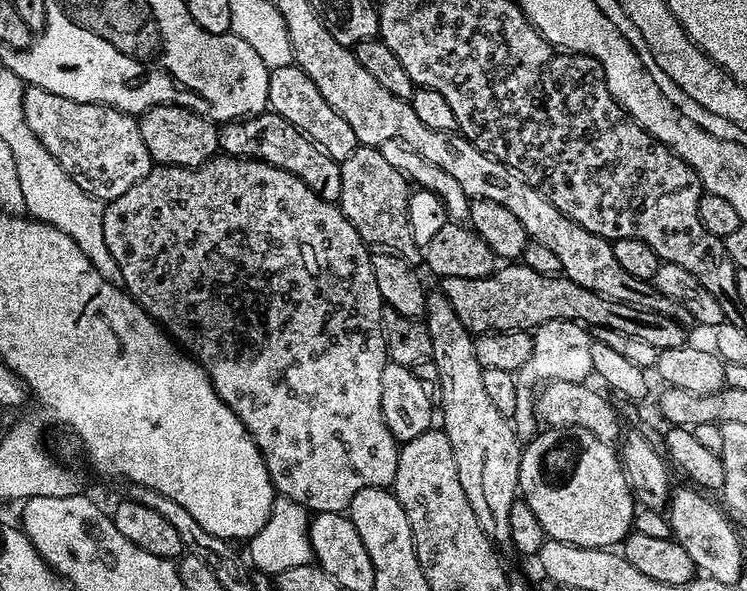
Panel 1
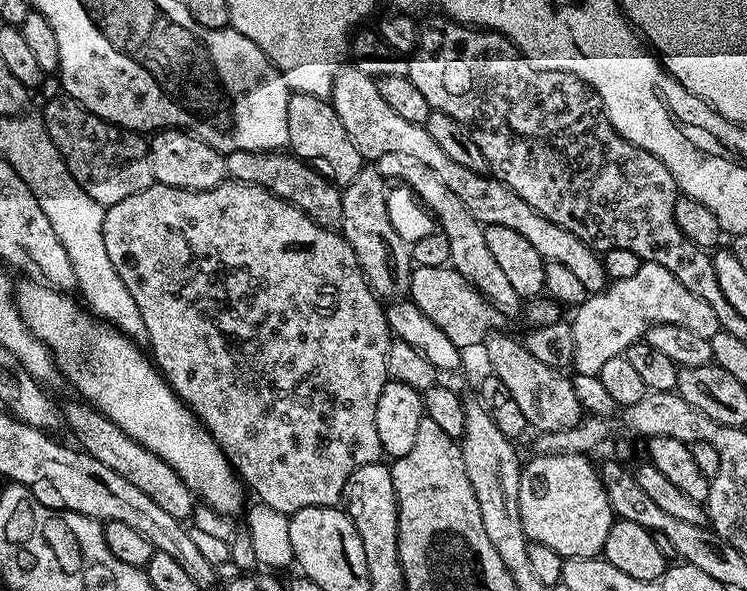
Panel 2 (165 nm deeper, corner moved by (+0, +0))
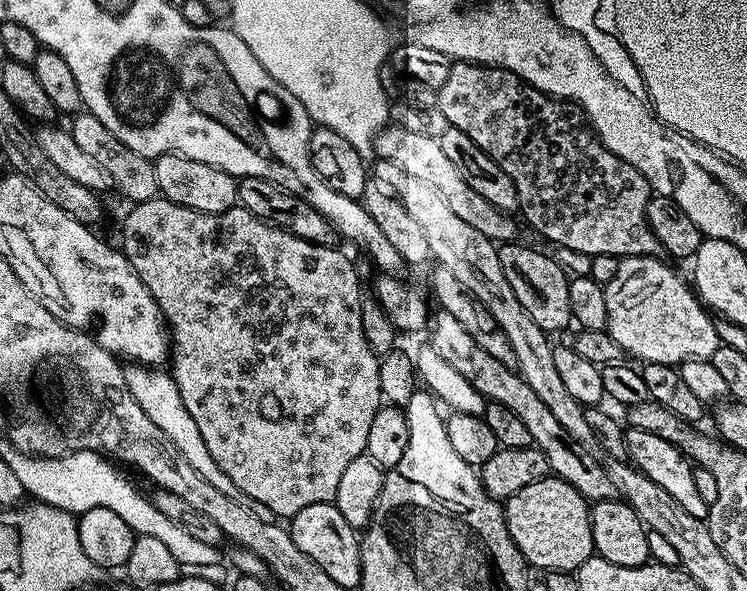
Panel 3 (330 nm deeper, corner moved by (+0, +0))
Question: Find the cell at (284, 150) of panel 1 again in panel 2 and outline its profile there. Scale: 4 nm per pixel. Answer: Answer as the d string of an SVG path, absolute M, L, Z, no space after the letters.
M234 150L225 155L224 161L228 171L227 179L237 180L243 184L256 184L259 188L265 188L270 194L302 210L316 224L321 224L324 228L335 229L343 221L343 191L330 183L325 176L315 172L305 160L300 160L284 150L275 152Z

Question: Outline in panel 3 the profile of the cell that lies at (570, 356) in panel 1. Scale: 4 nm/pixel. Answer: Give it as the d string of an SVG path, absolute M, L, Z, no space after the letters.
M626 256L621 259L618 274L614 274L611 282L604 285L608 318L606 331L625 354L637 356L644 364L679 366L684 360L711 360L714 350L721 346L716 320L706 311L695 291L689 285L687 288L664 262L655 256Z

